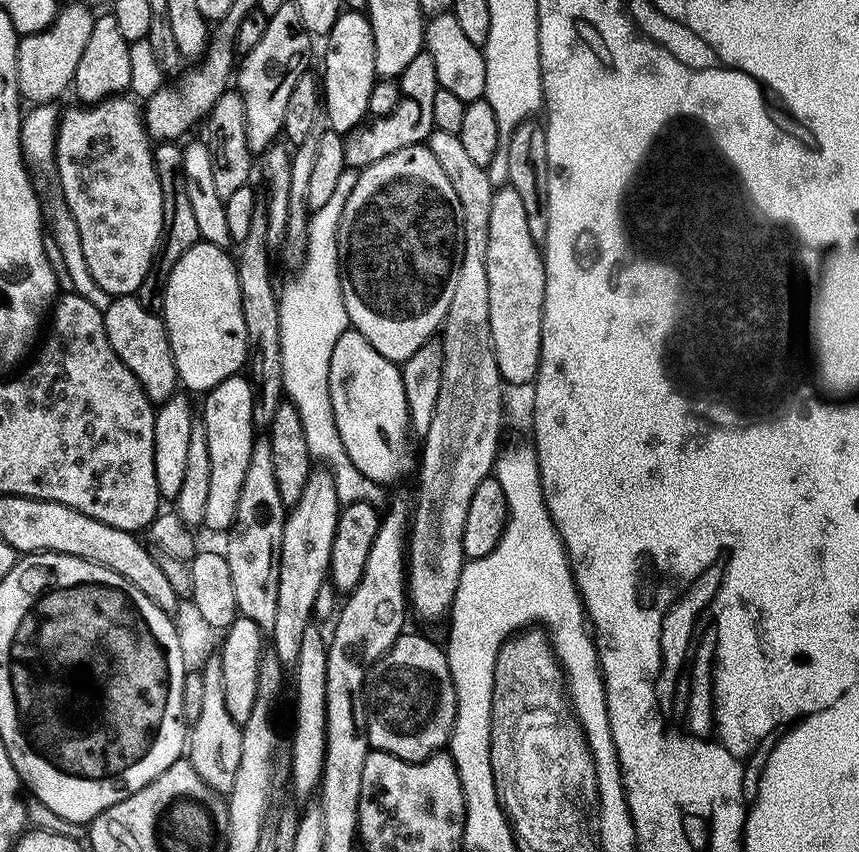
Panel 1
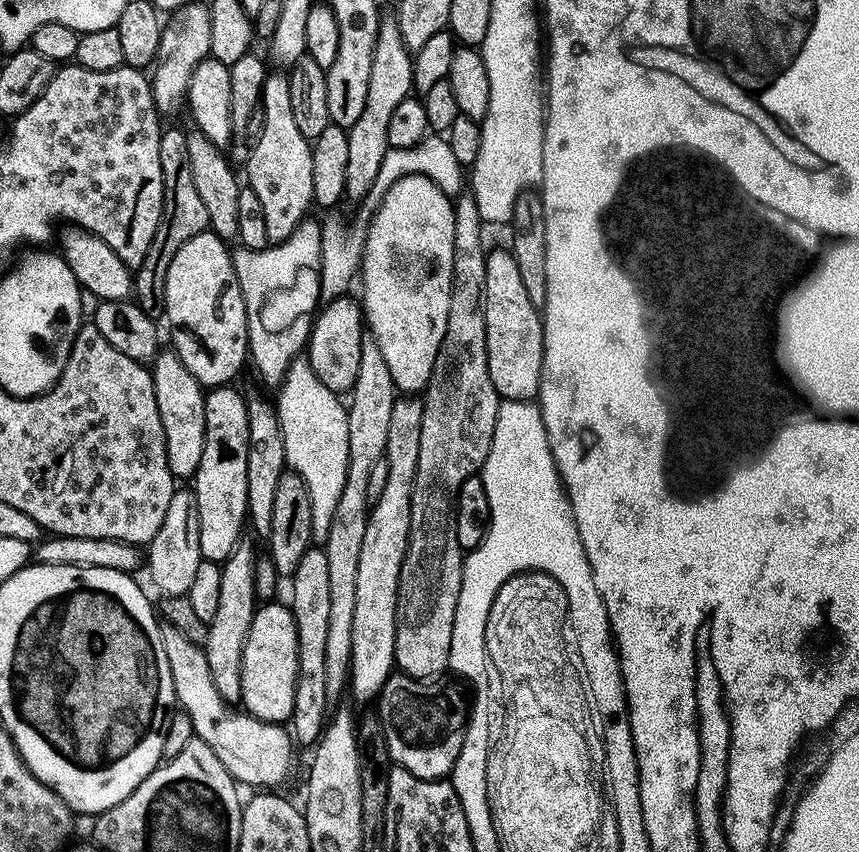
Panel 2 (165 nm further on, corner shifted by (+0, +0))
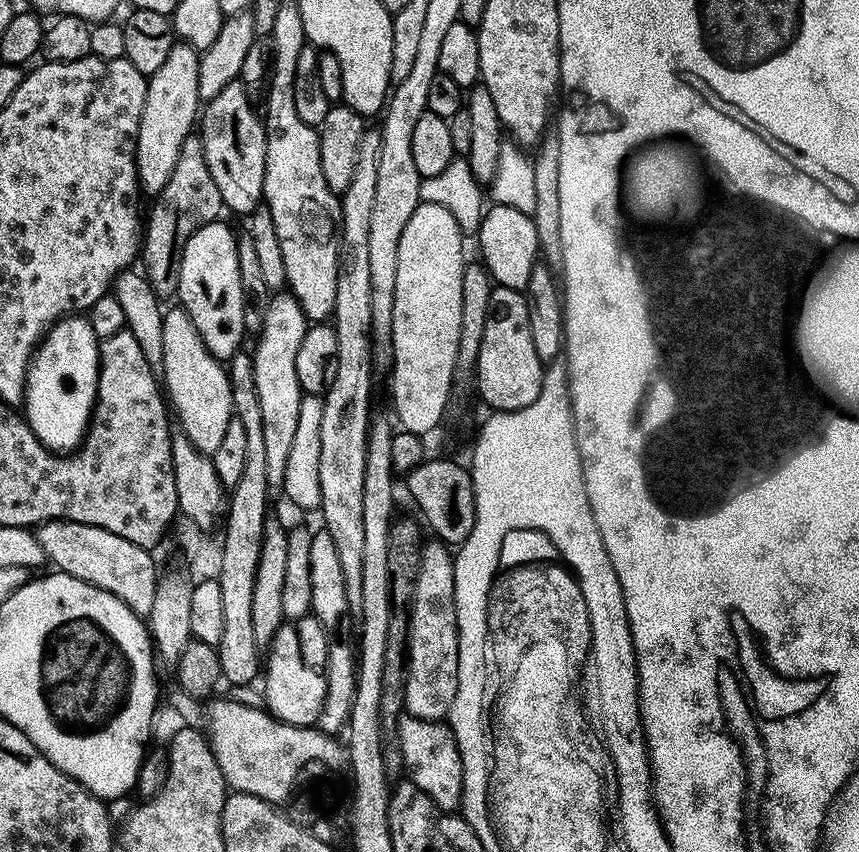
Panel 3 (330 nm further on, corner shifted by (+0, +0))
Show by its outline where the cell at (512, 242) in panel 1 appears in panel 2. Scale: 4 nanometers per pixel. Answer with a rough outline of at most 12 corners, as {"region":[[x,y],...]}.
{"region":[[507,247],[486,262],[486,354],[501,401],[540,390],[544,321]]}

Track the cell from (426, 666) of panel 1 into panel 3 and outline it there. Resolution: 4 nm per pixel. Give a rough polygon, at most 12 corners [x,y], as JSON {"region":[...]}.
{"region":[[408,718],[398,735],[407,779],[459,809],[462,762],[451,727]]}

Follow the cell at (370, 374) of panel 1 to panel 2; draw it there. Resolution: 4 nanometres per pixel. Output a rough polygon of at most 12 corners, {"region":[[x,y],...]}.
{"region":[[361,301],[319,309],[306,359],[337,394],[356,384]]}

